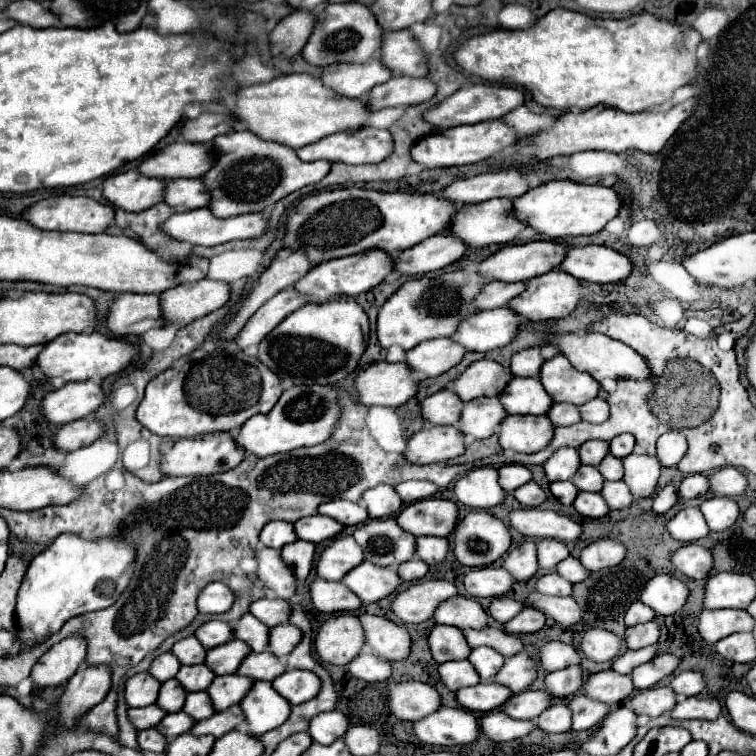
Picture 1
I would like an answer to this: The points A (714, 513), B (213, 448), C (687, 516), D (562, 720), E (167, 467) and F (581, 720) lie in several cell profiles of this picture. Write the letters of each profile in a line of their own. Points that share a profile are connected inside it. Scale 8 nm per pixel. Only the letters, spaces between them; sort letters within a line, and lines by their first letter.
A
B E
C
D
F

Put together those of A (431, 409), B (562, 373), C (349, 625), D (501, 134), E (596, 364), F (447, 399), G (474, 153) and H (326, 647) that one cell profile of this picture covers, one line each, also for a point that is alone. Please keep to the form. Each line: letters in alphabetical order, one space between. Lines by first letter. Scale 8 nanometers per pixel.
A F
B
C H
D G
E

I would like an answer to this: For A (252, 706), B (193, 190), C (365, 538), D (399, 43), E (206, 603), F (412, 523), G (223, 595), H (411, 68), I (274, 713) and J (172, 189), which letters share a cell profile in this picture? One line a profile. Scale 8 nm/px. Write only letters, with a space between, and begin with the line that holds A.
A I
B J
C
D H
E G
F

